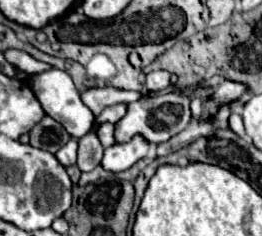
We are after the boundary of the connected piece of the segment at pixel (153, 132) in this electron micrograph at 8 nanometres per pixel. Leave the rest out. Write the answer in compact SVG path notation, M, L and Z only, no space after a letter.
M159 93L149 99L141 99L127 105L125 115L115 123L115 143L127 143L131 137L141 135L145 141L159 145L163 141L169 141L173 135L183 131L189 125L191 113L189 113L189 97L181 93Z

